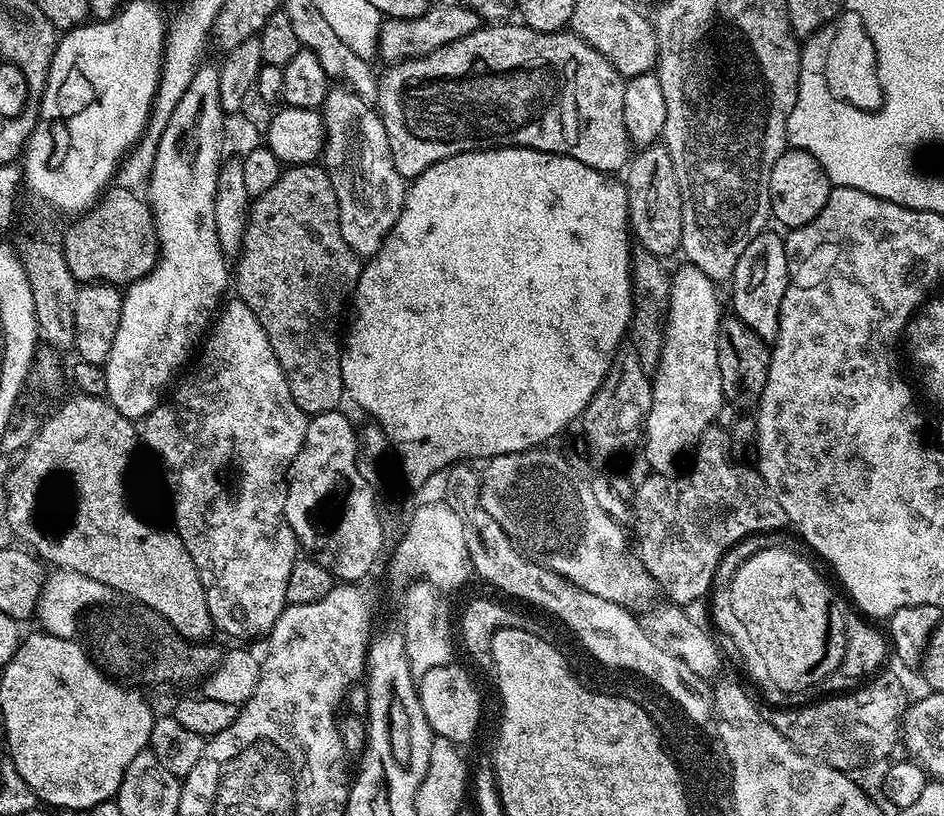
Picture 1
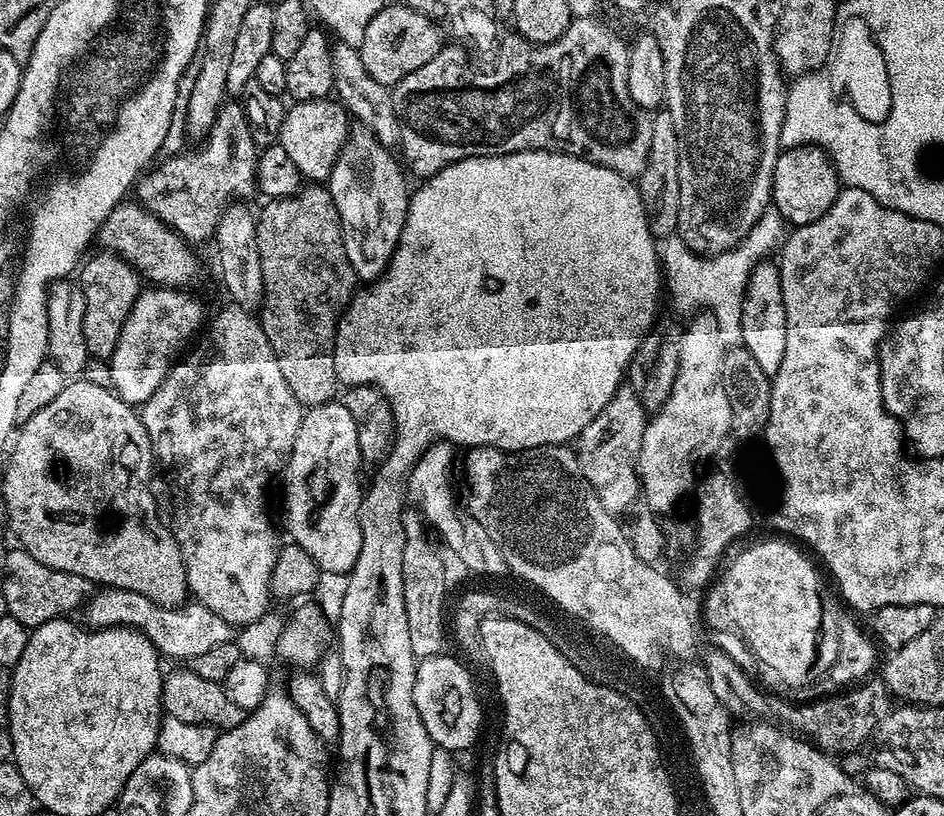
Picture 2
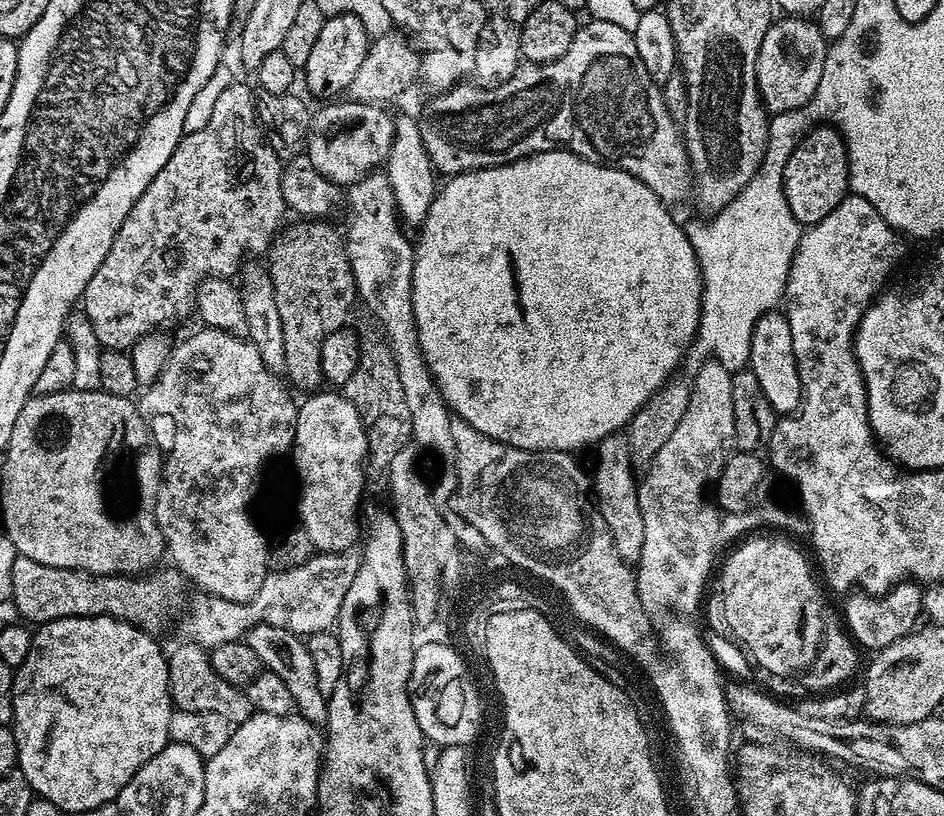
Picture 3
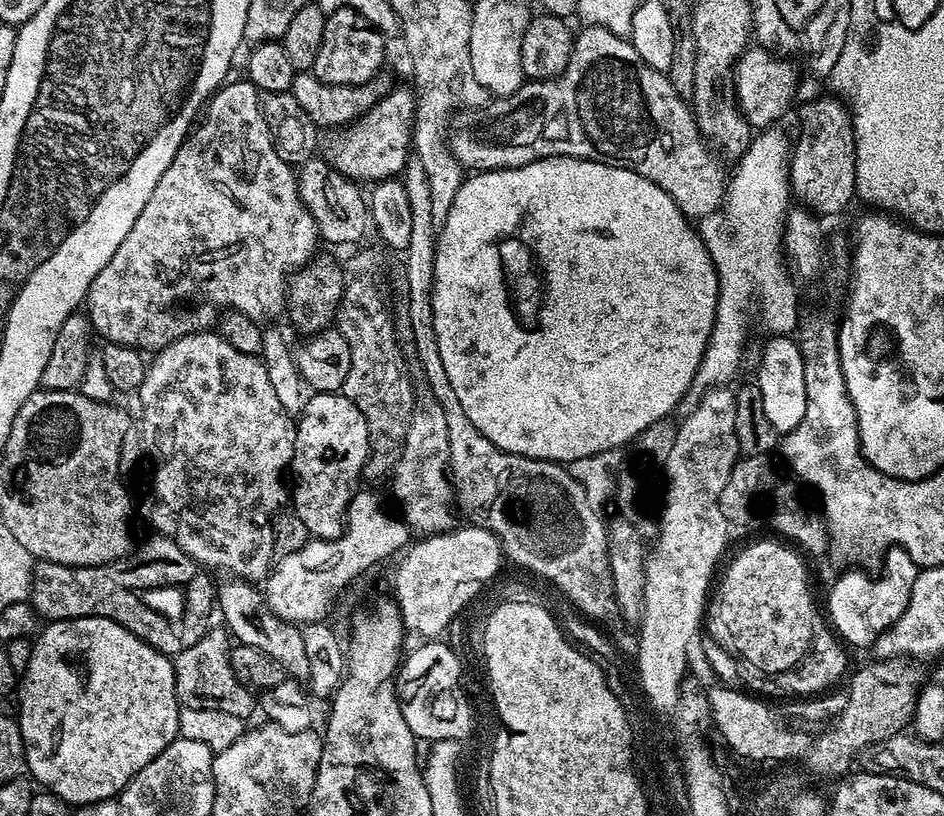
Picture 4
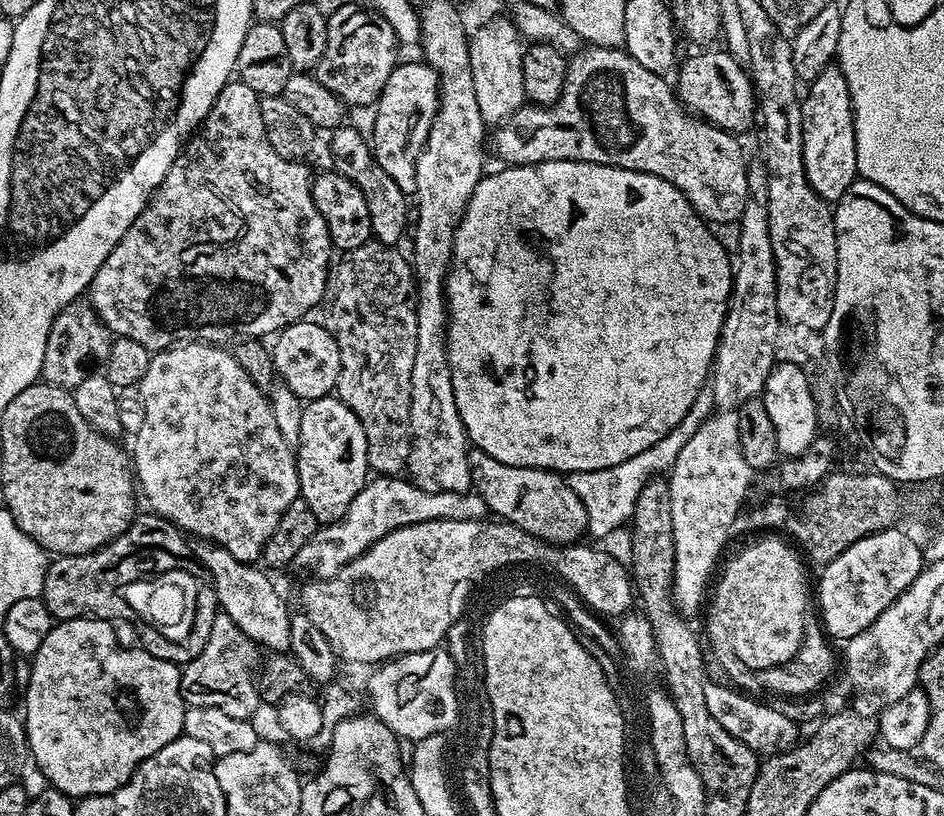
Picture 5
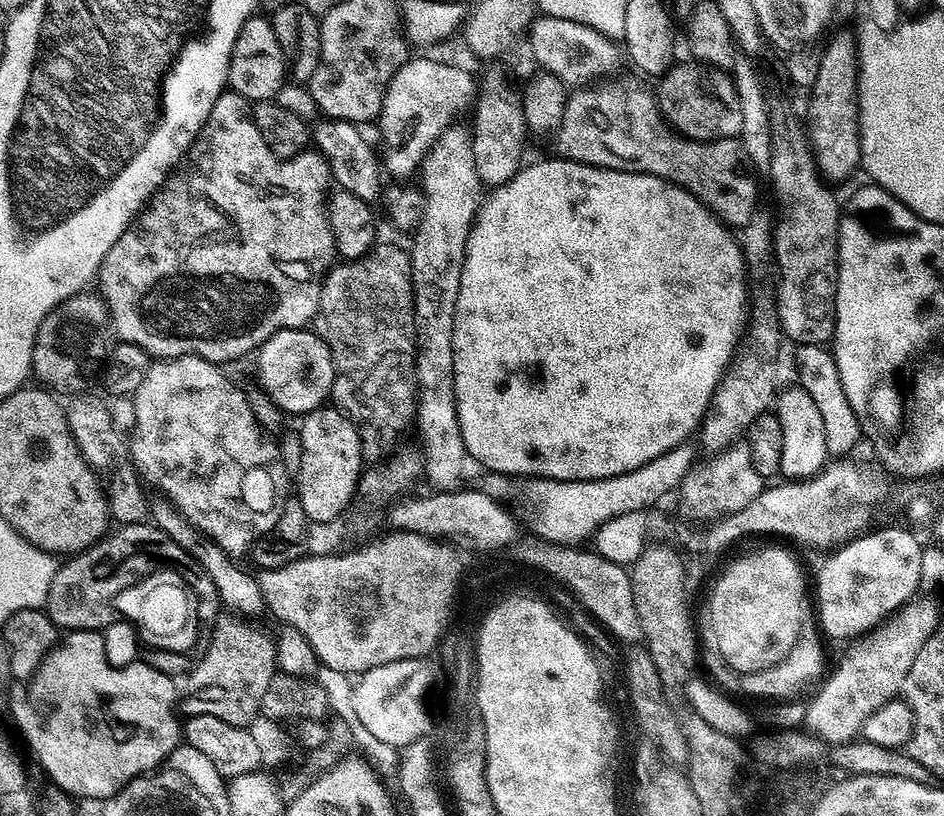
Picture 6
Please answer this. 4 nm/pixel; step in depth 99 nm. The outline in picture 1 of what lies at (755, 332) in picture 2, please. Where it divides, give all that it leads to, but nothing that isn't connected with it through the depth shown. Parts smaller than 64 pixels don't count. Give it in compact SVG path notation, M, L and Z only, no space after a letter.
M765 230L757 234L742 250L742 258L738 258L736 269L730 281L732 287L731 311L754 334L758 334L765 342L775 341L780 329L780 307L788 285L788 263L786 262L786 246L781 233Z

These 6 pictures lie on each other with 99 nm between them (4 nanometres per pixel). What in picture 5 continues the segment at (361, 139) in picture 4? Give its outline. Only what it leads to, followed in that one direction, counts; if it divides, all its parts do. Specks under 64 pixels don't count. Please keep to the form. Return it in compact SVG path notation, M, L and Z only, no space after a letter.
M423 62L417 64L397 63L396 69L390 74L386 86L382 90L379 100L374 105L376 117L372 120L372 134L370 133L371 150L378 166L390 174L408 198L416 194L416 159L424 149L426 138L430 134L430 126L436 117L440 105L440 78L431 66Z

